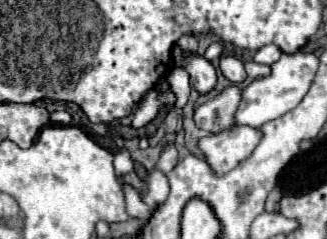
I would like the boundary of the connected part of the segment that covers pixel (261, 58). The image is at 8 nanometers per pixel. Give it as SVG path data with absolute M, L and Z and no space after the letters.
M269 44L269 46L263 46L261 50L257 50L257 52L255 52L255 56L253 56L253 62L271 66L271 64L275 64L275 62L279 60L279 56L281 56L281 50L279 50L277 46Z

